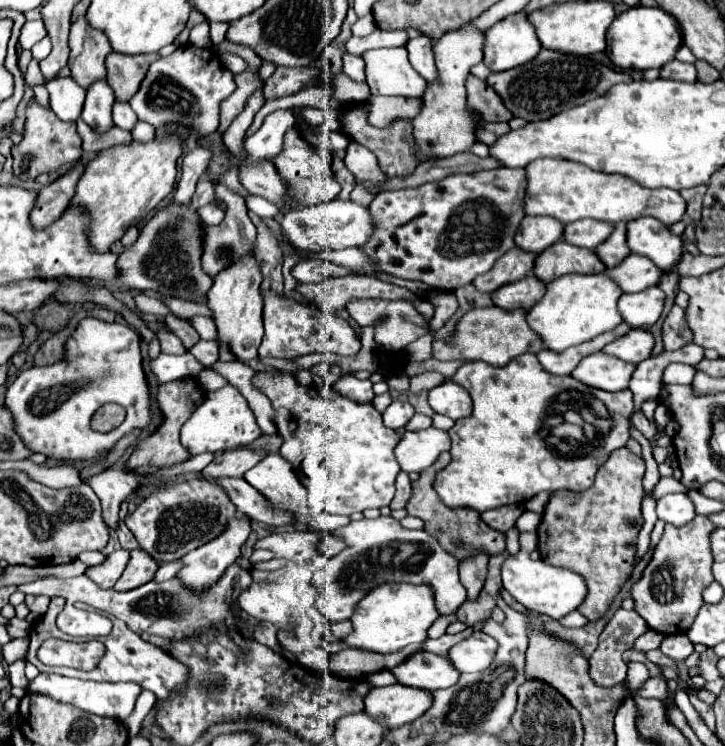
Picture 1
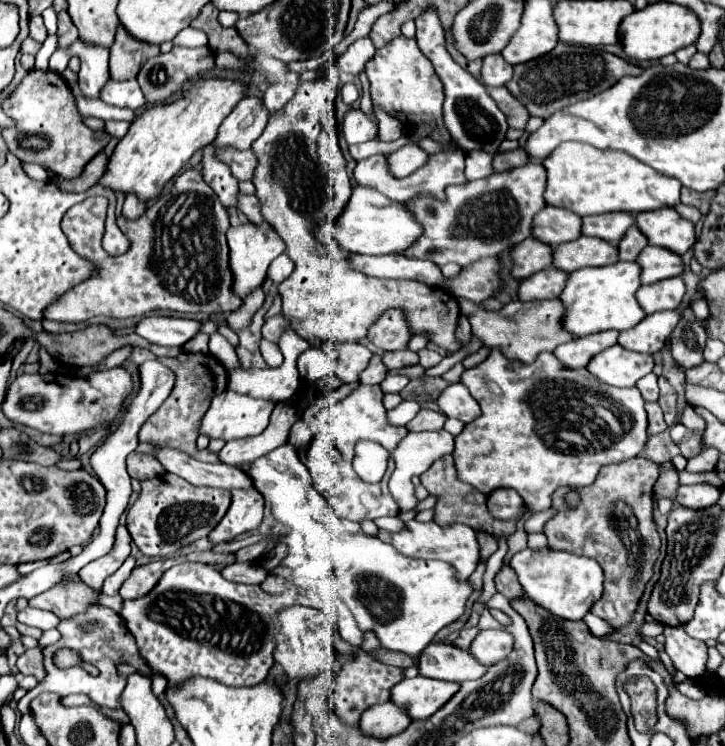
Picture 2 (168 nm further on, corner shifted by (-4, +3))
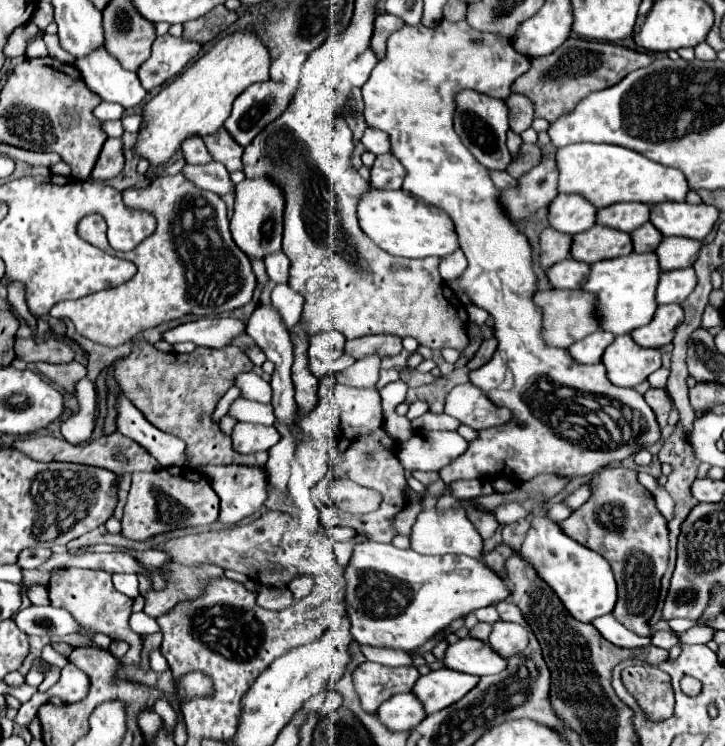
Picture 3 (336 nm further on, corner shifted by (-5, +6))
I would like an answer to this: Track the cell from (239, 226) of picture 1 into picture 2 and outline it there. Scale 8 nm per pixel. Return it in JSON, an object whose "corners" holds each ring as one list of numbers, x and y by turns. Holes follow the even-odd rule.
{"corners":[[211,145,203,151,203,179,215,191,225,209,237,207,237,197,239,197,237,179,233,179,231,169,213,155]]}

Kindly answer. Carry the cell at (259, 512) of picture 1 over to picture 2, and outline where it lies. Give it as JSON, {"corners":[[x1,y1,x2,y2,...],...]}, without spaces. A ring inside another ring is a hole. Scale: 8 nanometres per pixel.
{"corners":[[157,447,157,459,169,473,183,477,191,485,217,487,217,489,227,489,227,491,253,487,249,475,245,475,245,471,241,471,237,467,229,467,225,463,215,463,215,465,203,463,177,449]]}

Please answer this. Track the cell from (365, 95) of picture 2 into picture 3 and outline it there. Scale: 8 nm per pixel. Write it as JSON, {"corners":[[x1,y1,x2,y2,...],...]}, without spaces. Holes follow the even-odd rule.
{"corners":[[374,190,366,194,358,206,358,220,362,230,392,256,428,258,448,256,460,248,452,218,438,206,418,202,404,190]]}

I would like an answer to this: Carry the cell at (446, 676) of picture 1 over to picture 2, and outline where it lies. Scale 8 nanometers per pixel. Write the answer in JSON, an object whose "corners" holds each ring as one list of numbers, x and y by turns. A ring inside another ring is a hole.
{"corners":[[429,643,415,665,423,677,453,683,479,679,487,671,487,667,477,663,469,651,461,651,449,643]]}

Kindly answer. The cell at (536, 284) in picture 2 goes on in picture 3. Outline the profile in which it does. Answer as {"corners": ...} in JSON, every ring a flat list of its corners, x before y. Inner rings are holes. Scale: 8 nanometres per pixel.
{"corners":[[566,258,558,264,554,264,548,270,548,278,554,288,566,288,566,290,576,290,580,288,590,274,590,266,586,262,578,262,574,258]]}

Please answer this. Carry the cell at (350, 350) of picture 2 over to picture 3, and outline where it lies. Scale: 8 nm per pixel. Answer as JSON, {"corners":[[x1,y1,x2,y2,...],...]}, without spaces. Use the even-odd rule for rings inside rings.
{"corners":[[370,356,370,360,358,360,348,370,336,374,336,380,340,384,352,388,372,388,376,386,378,378,380,378,380,360,376,356]]}

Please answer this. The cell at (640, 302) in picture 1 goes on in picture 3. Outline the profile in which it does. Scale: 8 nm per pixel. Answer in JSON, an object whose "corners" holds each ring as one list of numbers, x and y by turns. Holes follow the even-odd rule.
{"corners":[[684,268,684,270,672,270,672,272,662,272,660,282,658,282,658,304,682,304,690,292,696,288,698,278,694,268]]}

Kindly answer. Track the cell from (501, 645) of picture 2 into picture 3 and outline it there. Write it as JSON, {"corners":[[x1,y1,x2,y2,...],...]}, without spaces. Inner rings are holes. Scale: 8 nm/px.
{"corners":[[500,620,494,624,494,630,492,630,488,642,504,658,510,658,514,654,520,654,528,646,528,632,520,624]]}

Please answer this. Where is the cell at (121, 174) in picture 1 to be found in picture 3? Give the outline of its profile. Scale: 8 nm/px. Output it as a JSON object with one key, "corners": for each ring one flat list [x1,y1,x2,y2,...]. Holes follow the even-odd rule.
{"corners":[[238,30,218,40,204,56,188,66,174,82,164,86,146,106,142,118,148,122,140,130,136,152,150,164,164,164,182,140,190,136,206,136,222,128,224,120,232,112,232,102,250,84,268,80,270,54,260,36,252,30]]}

